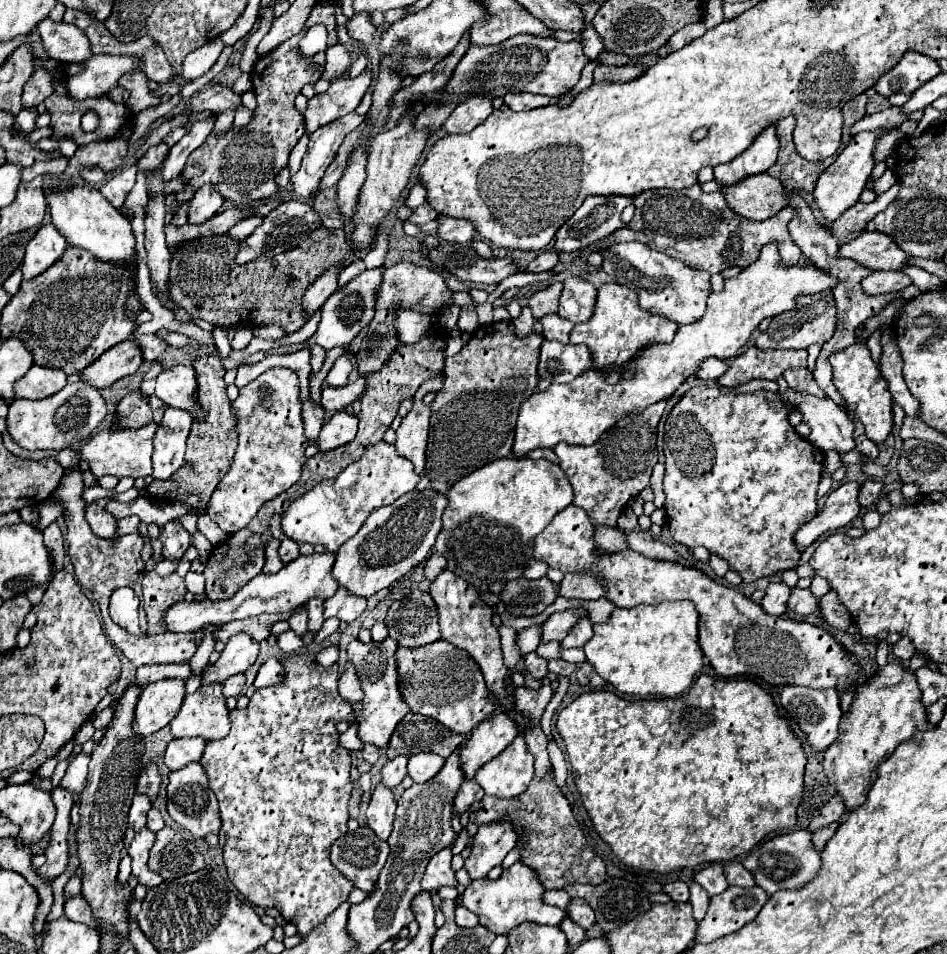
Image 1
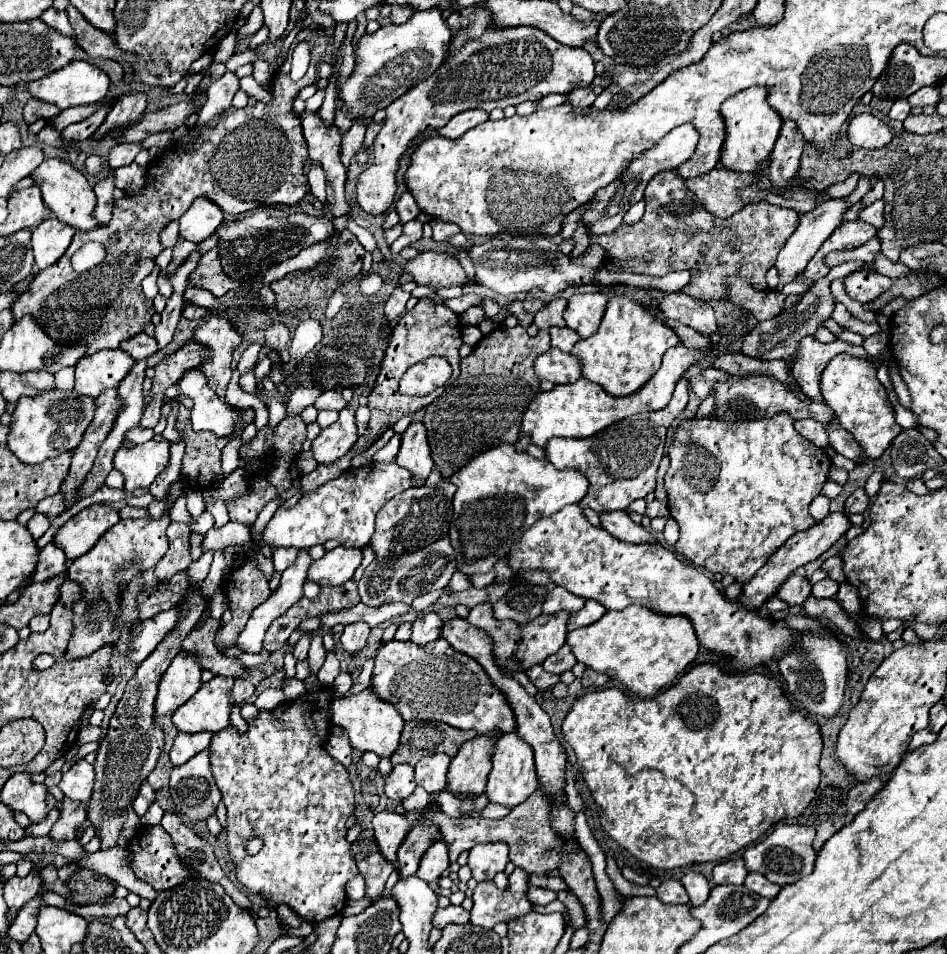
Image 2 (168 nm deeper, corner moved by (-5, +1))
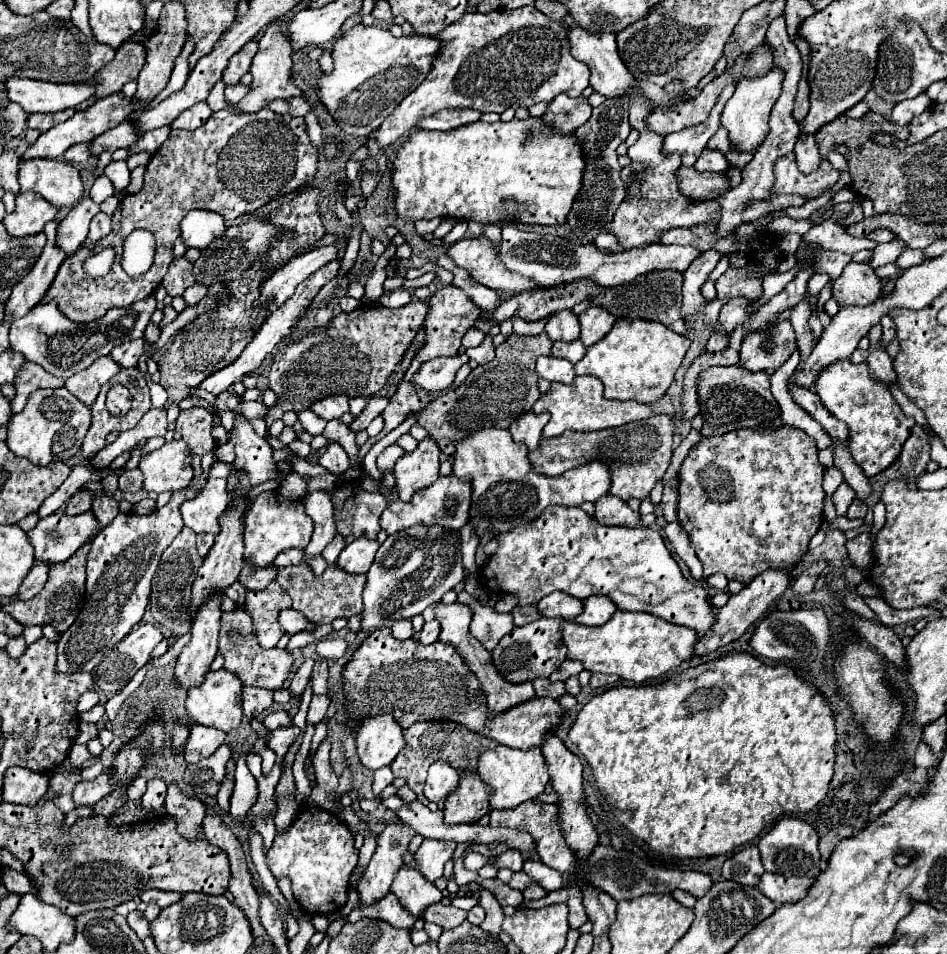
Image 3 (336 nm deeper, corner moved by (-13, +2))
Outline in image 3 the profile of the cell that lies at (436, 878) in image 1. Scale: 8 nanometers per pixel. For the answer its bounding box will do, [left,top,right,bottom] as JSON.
[416,840,456,882]

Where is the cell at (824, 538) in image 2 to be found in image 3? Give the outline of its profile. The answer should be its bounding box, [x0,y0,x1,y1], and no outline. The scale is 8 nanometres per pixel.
[694,570,790,656]

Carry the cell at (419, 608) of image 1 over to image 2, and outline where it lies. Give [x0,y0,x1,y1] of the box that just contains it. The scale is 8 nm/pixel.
[410,611,442,645]

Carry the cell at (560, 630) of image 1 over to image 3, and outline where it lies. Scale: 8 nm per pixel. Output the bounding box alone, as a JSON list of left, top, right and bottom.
[492,618,566,684]

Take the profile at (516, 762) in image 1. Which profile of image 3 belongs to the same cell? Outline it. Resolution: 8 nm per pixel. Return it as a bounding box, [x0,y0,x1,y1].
[476,746,550,808]

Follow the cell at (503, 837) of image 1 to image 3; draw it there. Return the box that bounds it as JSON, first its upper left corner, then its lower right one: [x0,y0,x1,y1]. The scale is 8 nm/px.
[496,850,524,872]

